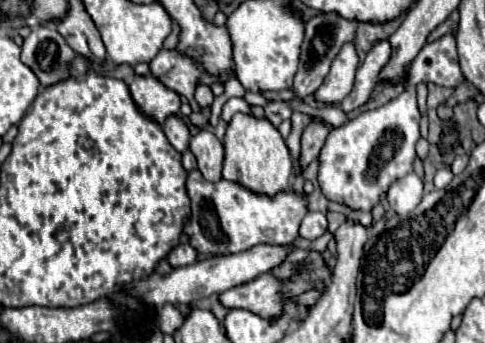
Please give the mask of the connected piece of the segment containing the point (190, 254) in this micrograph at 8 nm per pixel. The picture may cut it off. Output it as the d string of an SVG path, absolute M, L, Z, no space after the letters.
M179 244L171 254L169 254L169 264L173 266L173 268L181 268L181 266L189 266L189 264L193 264L193 262L197 262L197 258L199 258L199 254L197 254L197 250L191 246L191 244Z

